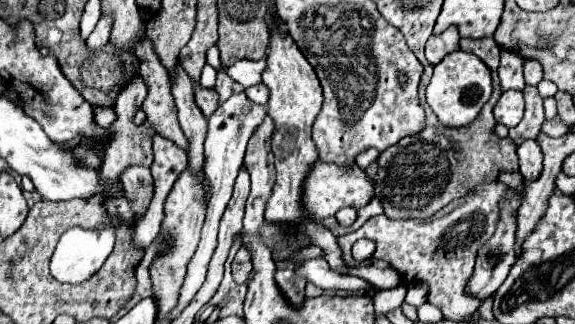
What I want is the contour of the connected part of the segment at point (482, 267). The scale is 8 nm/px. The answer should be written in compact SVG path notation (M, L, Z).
M507 187L501 203L499 203L499 223L497 223L497 229L493 233L493 237L489 241L485 241L481 245L481 249L477 251L477 263L475 263L475 269L473 269L473 275L469 277L467 281L467 287L465 287L465 293L479 299L479 301L485 301L489 299L497 289L499 285L507 279L513 263L515 263L515 233L517 233L517 211L521 207L521 201L523 201L523 195L525 195L525 189L513 189L513 187Z

